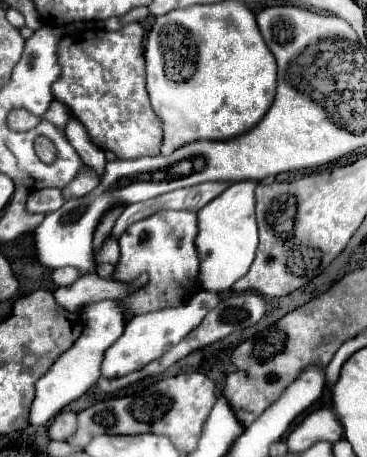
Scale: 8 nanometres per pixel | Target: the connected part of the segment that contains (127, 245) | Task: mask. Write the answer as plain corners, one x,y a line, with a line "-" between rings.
159,210
149,218
143,218
129,226
121,238
121,258
115,264
113,280
117,282
135,282
139,274
147,272
149,282
143,290
135,290
127,298
119,300
119,306
125,314
147,314
171,306
183,306
197,294
199,288
199,254
195,248
197,236
197,214
195,212
175,212
175,210

